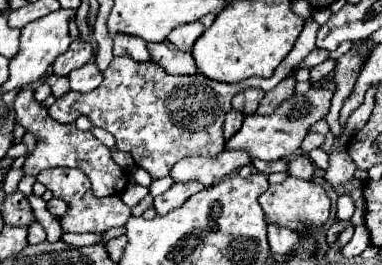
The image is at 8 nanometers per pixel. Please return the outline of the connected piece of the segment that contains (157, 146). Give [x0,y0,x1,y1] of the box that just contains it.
[51,19,319,179]

